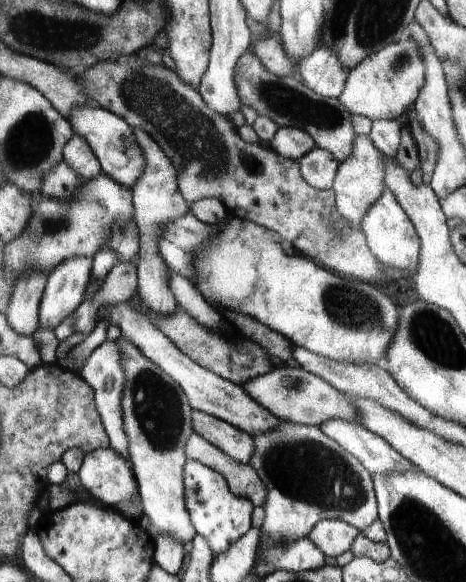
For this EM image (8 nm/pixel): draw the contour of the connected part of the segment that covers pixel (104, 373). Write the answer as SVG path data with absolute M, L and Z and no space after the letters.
M106 339L100 346L98 346L98 348L95 348L90 353L90 356L83 362L83 365L79 370L79 375L86 382L88 382L88 384L92 386L93 390L95 391L96 406L98 406L99 414L102 416L103 425L106 427L108 438L111 441L111 447L119 455L123 455L123 457L128 460L130 466L132 467L132 472L134 472L135 474L135 471L133 470L134 466L132 466L131 461L129 460L127 434L126 431L124 430L124 425L123 425L123 410L122 410L121 396L122 393L124 392L125 368L121 357L119 342Z

